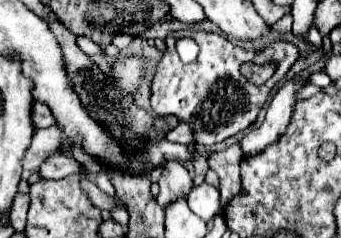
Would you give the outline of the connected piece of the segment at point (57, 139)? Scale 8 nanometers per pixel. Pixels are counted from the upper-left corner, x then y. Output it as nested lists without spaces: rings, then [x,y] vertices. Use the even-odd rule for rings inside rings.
[[[51,126],[51,128],[45,128],[45,130],[37,130],[35,136],[33,136],[33,142],[31,146],[27,148],[21,164],[23,164],[23,170],[29,170],[29,172],[35,172],[41,162],[53,154],[53,152],[59,152],[65,144],[65,138],[61,134],[61,130],[57,126]]]

